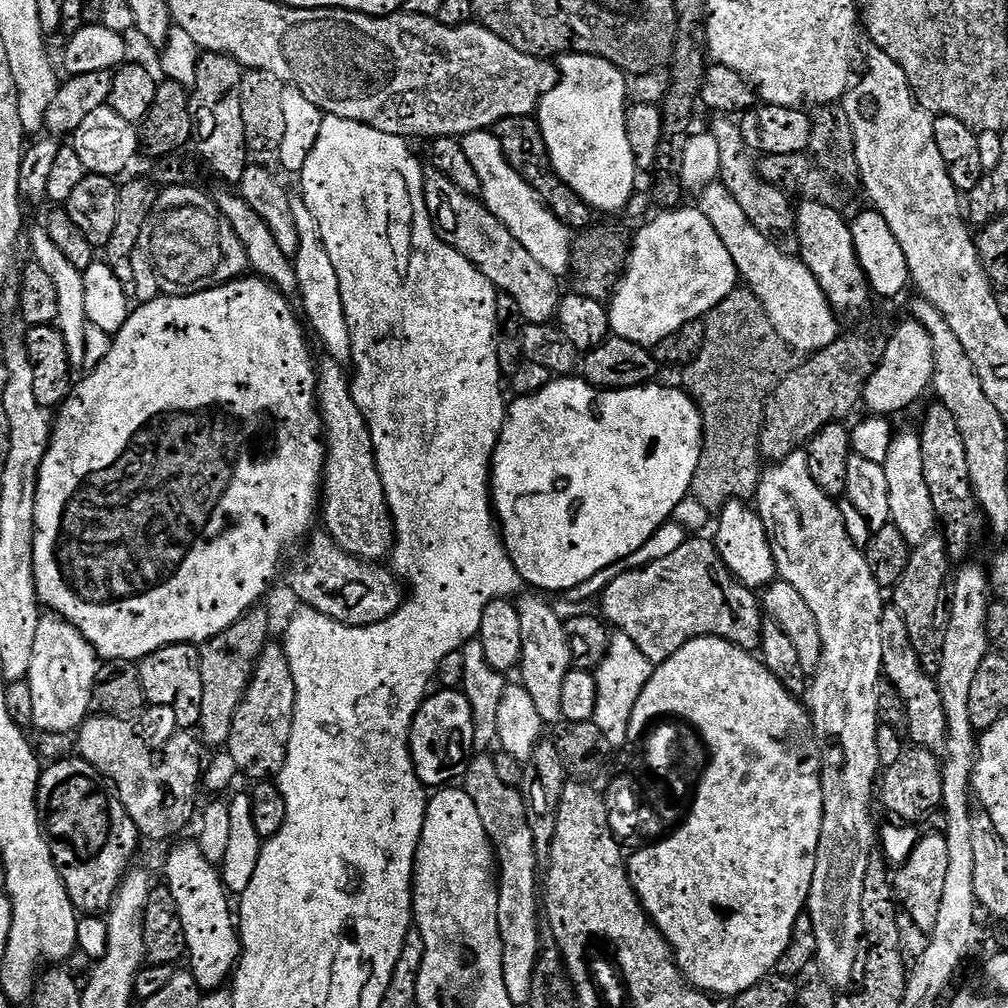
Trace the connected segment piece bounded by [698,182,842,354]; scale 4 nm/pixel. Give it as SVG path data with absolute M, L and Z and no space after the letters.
M715 182L698 192L698 207L706 218L710 218L710 226L718 230L718 238L726 242L726 250L730 250L730 258L734 258L734 266L742 277L743 283L762 302L770 322L774 322L774 330L788 347L797 353L811 354L820 351L841 335L842 328L837 313L832 311L832 304L826 298L822 286L808 272L804 261L795 255L781 252L770 239L769 233L759 232L746 218L742 206L734 202L734 196L726 190L726 186Z

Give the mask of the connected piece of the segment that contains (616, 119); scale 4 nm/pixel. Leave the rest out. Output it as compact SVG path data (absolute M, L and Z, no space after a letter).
M569 54L559 57L560 81L553 92L545 91L538 105L538 123L546 142L552 169L579 200L600 212L623 213L633 193L637 191L638 169L634 154L630 154L629 139L625 132L625 114L630 104L625 73L597 56Z

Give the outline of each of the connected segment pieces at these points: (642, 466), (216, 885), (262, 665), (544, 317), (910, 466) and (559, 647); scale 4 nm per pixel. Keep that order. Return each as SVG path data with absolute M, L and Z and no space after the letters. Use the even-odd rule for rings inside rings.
M575 375L563 378L553 378L542 390L529 396L516 396L507 405L504 418L504 429L500 431L500 441L496 444L496 452L492 456L490 473L490 495L495 519L498 521L500 534L508 557L514 562L518 574L525 585L539 590L541 593L568 592L579 584L595 578L599 572L608 572L614 562L625 560L638 546L642 546L663 524L669 523L672 511L689 495L694 470L698 470L698 458L704 431L698 406L683 387L659 388L659 383L653 382L643 388L617 388L601 390Z
M195 839L184 840L173 843L168 852L168 857L164 860L164 880L163 883L170 890L170 894L176 903L178 918L182 922L184 931L184 948L186 956L192 959L190 971L198 986L205 993L215 991L223 987L229 978L235 973L238 967L238 961L241 954L240 933L238 931L237 921L234 919L234 908L228 905L230 899L226 891L224 881L218 871L217 865L210 863L205 855L202 854L199 843Z
M270 642L258 658L252 681L244 691L230 726L226 750L230 758L234 758L234 766L241 777L249 776L252 782L268 782L279 777L288 753L295 701L294 678L288 656L279 643Z
M431 166L425 167L424 171L424 201L426 202L426 210L428 217L432 223L432 229L438 234L438 238L442 242L451 244L462 255L469 260L480 273L495 286L497 293L514 298L514 302L518 302L518 310L520 316L530 324L546 324L555 317L558 306L560 305L560 297L562 289L559 288L557 277L550 274L550 270L545 270L539 262L533 258L526 246L522 246L522 242L518 242L518 238L514 238L514 234L510 234L510 230L506 230L506 226L502 226L502 222L498 222L498 218L494 218L494 214L487 208L477 197L468 196L462 190L458 190L454 186L454 182L450 182L450 178L446 178L437 168Z
M897 431L883 464L886 470L886 483L890 489L891 523L902 530L902 538L910 546L926 542L926 538L937 531L938 521L934 502L930 502L930 490L926 490L926 478L922 474L922 442L919 431Z
M532 594L536 596L524 596L521 600L517 599L515 601L516 610L518 612L518 618L521 622L521 654L520 654L520 663L518 665L518 676L519 683L523 684L526 694L530 694L530 699L534 702L534 706L538 709L538 718L542 718L545 722L545 725L556 726L561 723L560 715L562 714L562 681L566 679L566 674L572 668L572 659L570 658L570 648L566 642L566 630L564 629L564 621L560 619L560 615L557 614L555 607L550 603L547 604L545 597L540 594Z

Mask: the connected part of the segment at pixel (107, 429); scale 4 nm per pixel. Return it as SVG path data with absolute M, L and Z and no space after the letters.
M241 278L231 280L228 284L219 284L217 288L211 288L198 294L189 296L166 296L159 295L148 304L139 305L129 315L128 320L122 326L120 332L111 337L109 353L102 359L97 368L89 371L84 377L85 380L77 379L68 397L60 405L54 416L52 426L52 440L48 443L42 466L38 474L38 490L36 491L36 501L34 502L34 582L36 583L36 599L40 601L45 609L51 610L55 615L70 621L76 629L86 638L86 642L95 650L97 657L101 661L110 660L131 660L139 662L152 652L157 652L160 648L165 648L171 644L196 644L214 638L226 630L249 608L257 607L261 603L260 595L272 584L272 579L276 576L276 571L280 568L280 559L284 556L284 551L291 546L295 540L303 541L305 537L313 531L312 519L318 516L318 501L322 496L322 477L324 475L324 438L322 435L322 425L320 422L320 409L316 407L316 365L317 361L312 360L312 352L308 349L309 337L306 335L305 325L301 317L292 313L289 297L282 295L276 288L273 288L267 280L259 278Z

